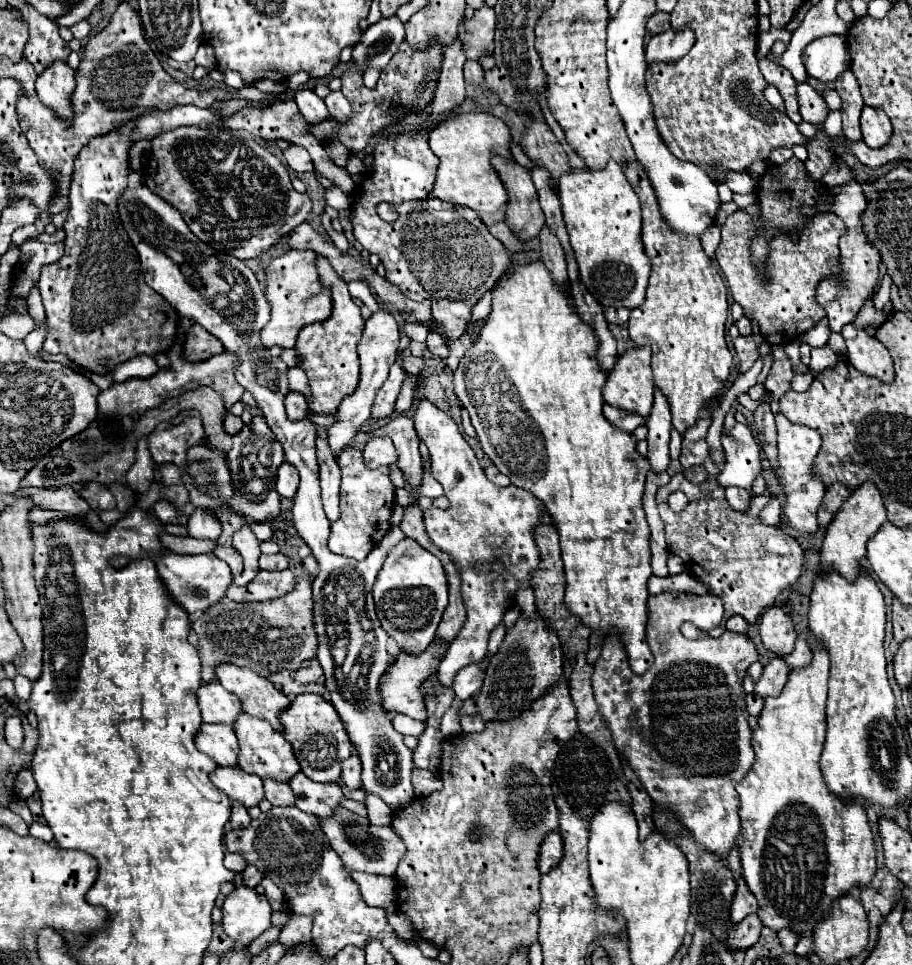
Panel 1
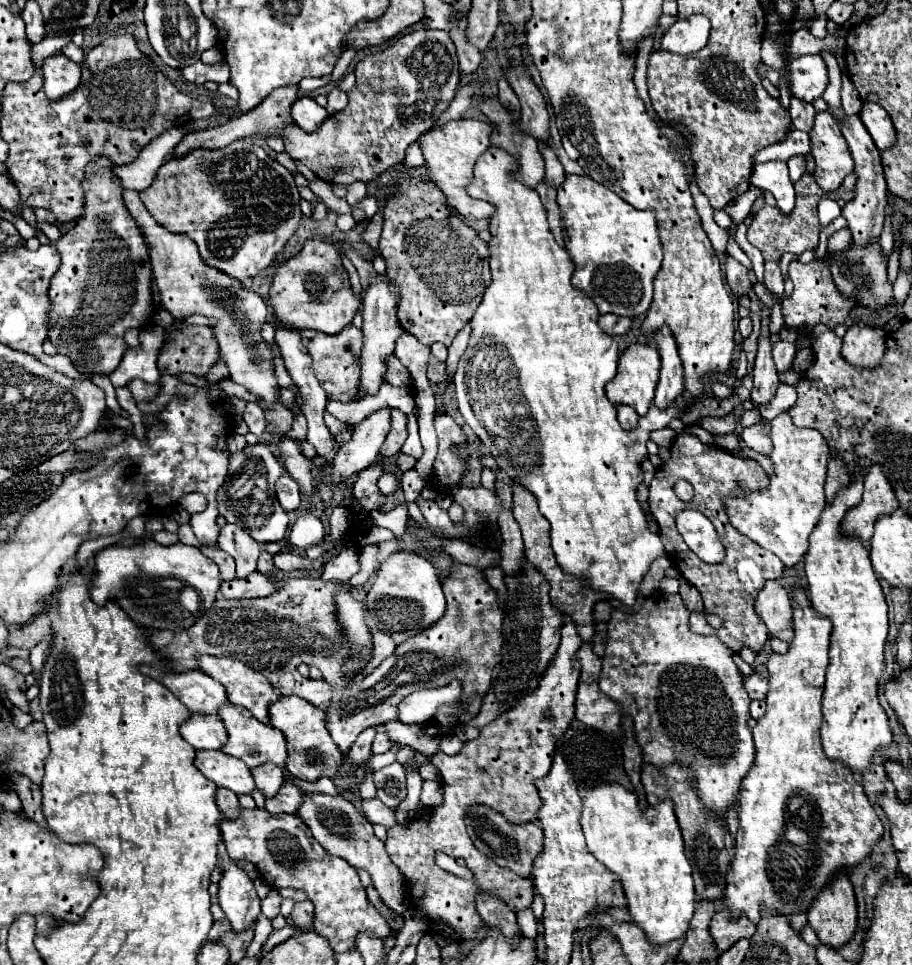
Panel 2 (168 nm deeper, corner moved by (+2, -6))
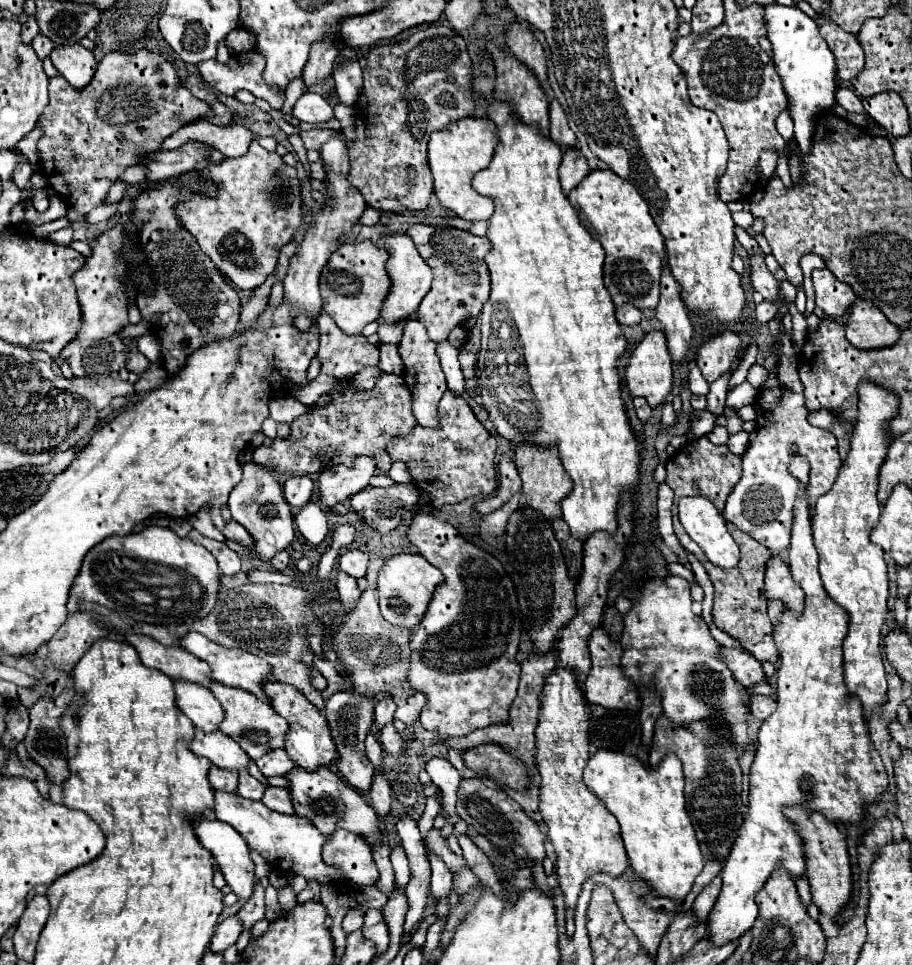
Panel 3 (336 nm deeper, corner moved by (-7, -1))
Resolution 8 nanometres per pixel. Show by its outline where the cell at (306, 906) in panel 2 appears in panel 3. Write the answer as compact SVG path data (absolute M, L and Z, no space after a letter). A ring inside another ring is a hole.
M309 881L307 889L297 895L297 903L301 905L301 903L307 903L307 901L319 901L319 887L321 885L317 881Z

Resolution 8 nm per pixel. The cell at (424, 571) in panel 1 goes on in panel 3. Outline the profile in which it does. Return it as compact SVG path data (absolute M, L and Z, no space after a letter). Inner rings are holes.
M399 553L387 559L379 571L379 581L377 581L379 607L385 621L389 621L391 625L407 627L409 631L415 631L423 621L423 615L429 607L429 601L433 599L435 589L439 589L443 581L445 579L441 571L429 561L425 561L425 557L421 557L419 553Z

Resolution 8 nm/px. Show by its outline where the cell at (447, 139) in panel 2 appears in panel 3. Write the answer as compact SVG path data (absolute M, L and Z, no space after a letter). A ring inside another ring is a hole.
M465 117L461 121L453 121L447 129L431 133L429 139L429 167L435 181L435 195L447 209L455 211L455 215L479 221L489 219L493 213L493 199L479 195L471 187L471 179L477 171L485 169L493 157L497 147L497 127L487 117Z

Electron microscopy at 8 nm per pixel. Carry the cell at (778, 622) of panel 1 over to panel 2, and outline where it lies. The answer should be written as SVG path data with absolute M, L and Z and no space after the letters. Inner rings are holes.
M778 580L766 582L766 586L754 600L754 608L762 622L766 624L770 636L776 636L784 642L790 642L794 638L790 596Z

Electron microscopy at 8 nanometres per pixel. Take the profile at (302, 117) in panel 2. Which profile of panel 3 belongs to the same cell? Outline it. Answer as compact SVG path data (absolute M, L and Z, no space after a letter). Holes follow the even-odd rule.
M303 93L297 99L291 115L309 125L323 125L333 119L333 107L327 103L325 97L317 93Z

